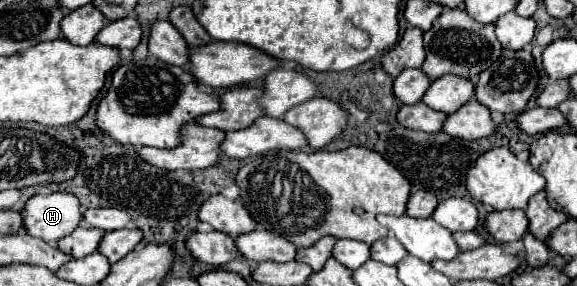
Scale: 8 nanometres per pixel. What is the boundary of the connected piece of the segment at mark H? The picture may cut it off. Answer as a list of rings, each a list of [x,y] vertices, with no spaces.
[[[66,192],[34,194],[24,206],[22,220],[26,234],[52,244],[78,228],[82,210],[78,198]]]

